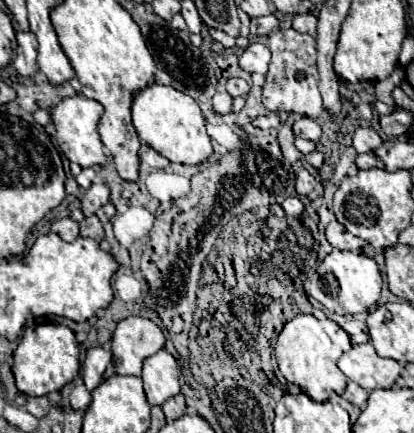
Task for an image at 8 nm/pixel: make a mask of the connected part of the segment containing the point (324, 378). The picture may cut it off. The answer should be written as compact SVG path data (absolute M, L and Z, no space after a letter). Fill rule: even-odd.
M296 315L292 321L288 321L278 335L274 355L278 359L278 367L282 375L296 383L306 395L310 395L314 401L326 401L332 393L342 395L346 389L346 377L338 369L338 359L344 351L350 349L350 337L348 333L336 325L330 319L316 319L314 315Z

